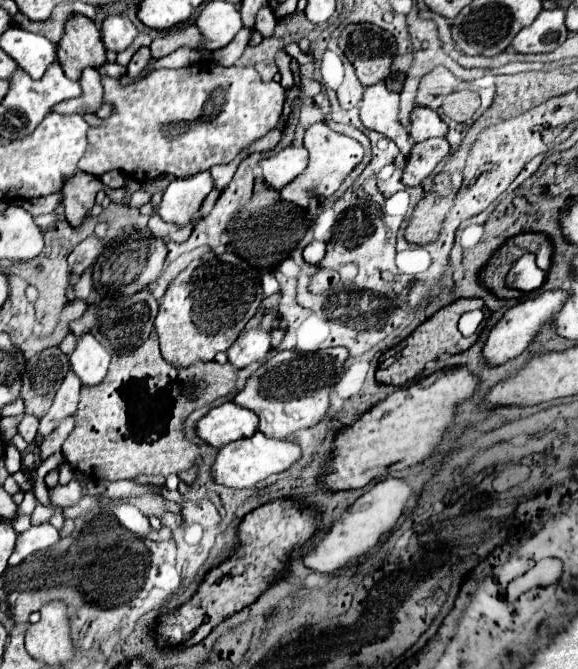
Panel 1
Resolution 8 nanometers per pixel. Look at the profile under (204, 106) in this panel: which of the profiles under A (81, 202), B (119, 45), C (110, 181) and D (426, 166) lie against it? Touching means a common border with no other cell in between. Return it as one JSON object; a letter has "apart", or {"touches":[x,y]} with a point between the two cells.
{"A":{"touches":[88,173]},"B":"apart","C":{"touches":[114,170]},"D":"apart"}

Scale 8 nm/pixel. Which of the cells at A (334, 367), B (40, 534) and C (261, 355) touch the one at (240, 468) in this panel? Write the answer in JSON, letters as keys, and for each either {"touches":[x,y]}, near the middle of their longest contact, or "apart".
{"A":{"touches":[273,437]},"B":"apart","C":"apart"}

